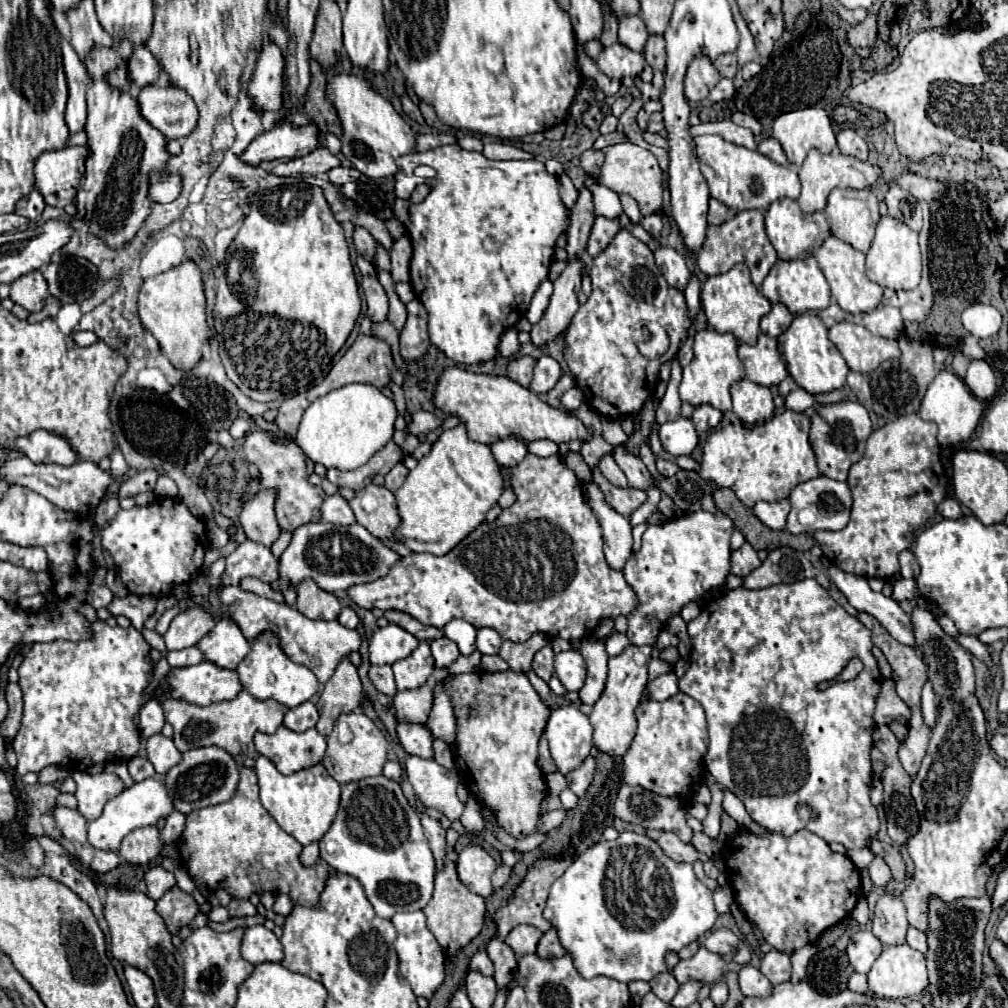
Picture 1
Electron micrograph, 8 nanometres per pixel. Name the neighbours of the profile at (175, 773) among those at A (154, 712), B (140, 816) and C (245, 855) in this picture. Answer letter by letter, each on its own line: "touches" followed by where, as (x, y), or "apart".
A: apart
B: touches (168, 793)
C: touches (221, 802)

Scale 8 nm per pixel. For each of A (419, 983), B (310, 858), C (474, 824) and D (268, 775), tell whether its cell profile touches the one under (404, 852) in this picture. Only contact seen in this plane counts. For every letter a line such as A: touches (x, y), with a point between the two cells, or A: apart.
A: touches (406, 911)
B: touches (318, 849)
C: apart
D: touches (335, 815)

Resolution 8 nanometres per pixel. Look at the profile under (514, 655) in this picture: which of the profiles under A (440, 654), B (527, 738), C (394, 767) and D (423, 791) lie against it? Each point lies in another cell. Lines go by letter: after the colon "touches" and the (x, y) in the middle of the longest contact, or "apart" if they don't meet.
A: apart
B: touches (517, 672)
C: apart
D: apart

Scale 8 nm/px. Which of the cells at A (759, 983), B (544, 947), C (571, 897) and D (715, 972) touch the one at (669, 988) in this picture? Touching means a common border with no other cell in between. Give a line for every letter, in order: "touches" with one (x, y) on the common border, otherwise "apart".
A: apart
B: apart
C: touches (657, 974)
D: touches (675, 978)

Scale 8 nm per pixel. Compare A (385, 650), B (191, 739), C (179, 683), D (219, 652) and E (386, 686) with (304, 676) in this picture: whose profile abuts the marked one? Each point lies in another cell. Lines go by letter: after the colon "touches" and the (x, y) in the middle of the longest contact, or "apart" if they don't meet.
A: apart
B: touches (265, 698)
C: touches (239, 678)
D: touches (245, 656)
E: apart

